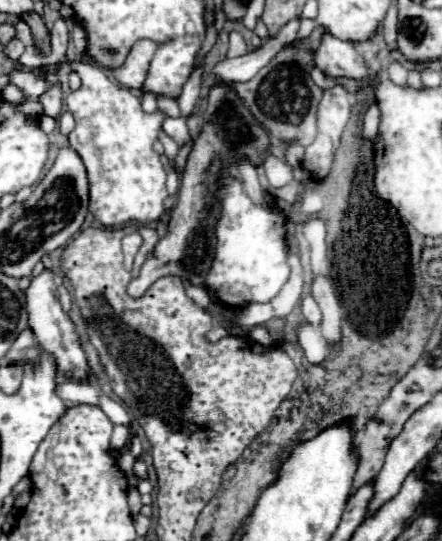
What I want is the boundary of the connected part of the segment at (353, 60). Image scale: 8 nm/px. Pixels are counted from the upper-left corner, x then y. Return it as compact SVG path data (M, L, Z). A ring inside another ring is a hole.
M330 33L322 35L320 45L314 51L314 63L328 77L352 77L352 79L368 77L368 69L362 57L356 53L354 45Z

